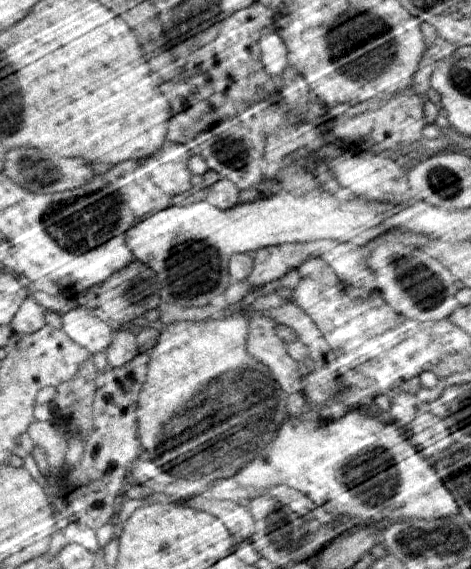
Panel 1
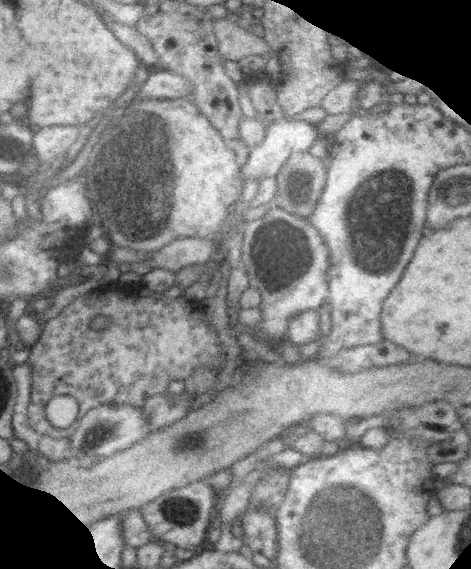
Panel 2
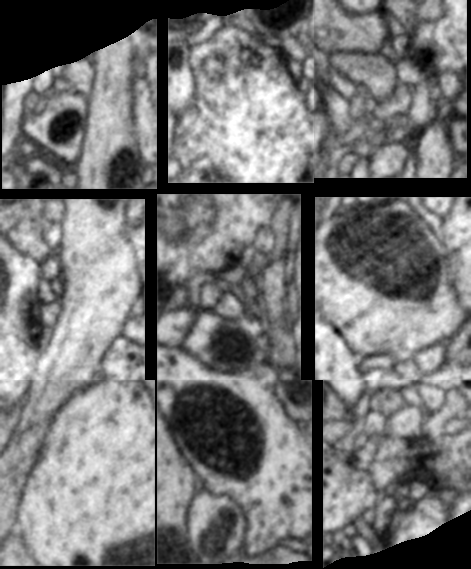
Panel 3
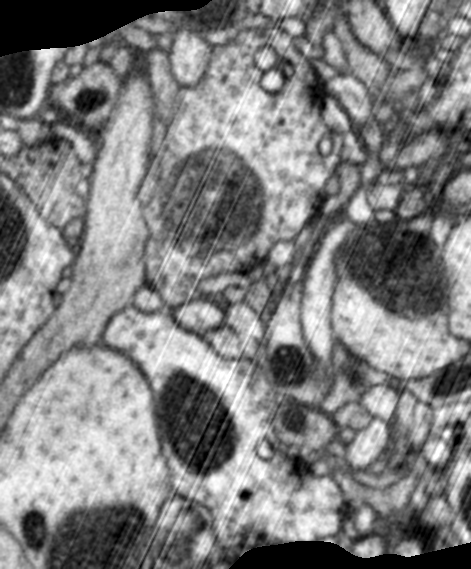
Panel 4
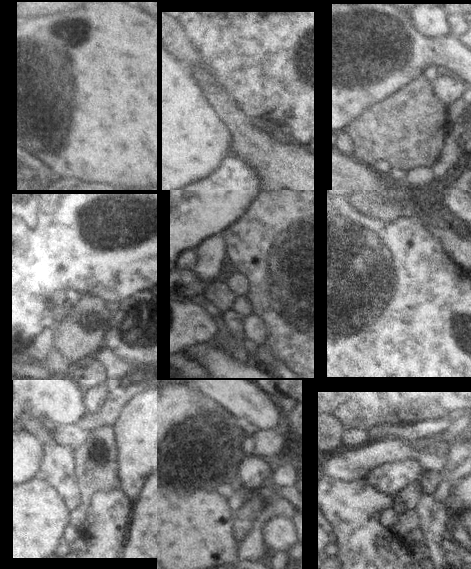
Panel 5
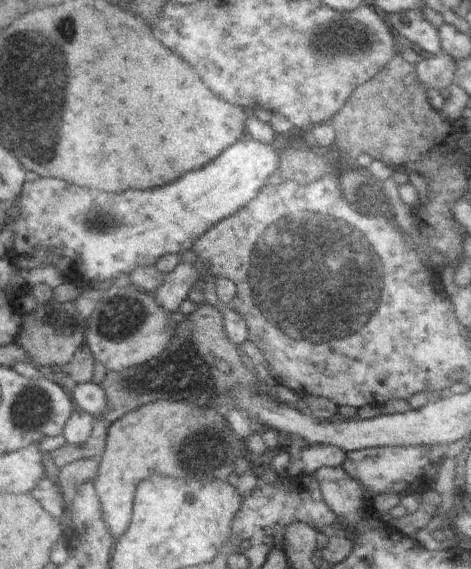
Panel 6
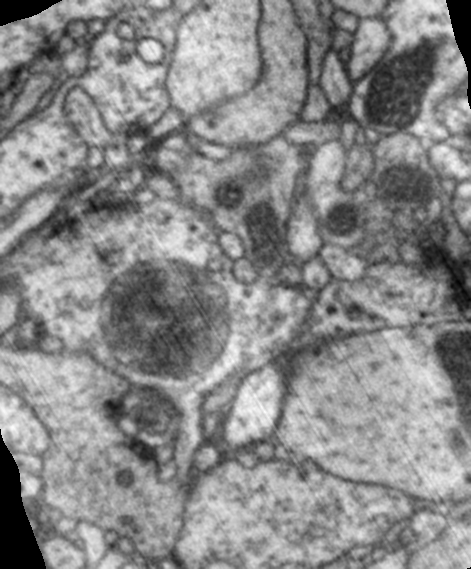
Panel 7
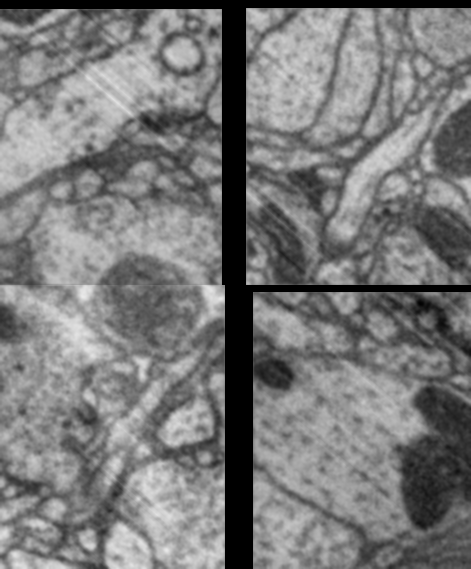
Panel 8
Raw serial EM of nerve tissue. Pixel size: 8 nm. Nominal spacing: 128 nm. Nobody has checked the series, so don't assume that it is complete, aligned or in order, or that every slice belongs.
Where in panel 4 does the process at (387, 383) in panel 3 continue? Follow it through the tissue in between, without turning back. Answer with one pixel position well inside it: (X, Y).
(381, 400)

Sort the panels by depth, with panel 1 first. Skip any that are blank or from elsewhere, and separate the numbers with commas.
1, 2, 3, 4, 5, 6, 7, 8

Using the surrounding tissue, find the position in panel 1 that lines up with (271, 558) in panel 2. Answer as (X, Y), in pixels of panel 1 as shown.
(425, 84)

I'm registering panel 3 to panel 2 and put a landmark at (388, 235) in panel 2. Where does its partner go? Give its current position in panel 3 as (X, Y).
(205, 437)

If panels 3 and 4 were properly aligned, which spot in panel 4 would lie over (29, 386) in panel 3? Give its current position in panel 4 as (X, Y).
(17, 355)

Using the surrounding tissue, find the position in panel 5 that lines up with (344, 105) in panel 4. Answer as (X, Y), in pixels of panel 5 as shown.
(388, 443)

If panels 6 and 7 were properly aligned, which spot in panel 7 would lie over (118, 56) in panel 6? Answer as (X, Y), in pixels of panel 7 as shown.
(421, 462)

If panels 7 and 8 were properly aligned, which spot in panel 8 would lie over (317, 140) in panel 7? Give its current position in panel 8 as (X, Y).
(363, 175)

